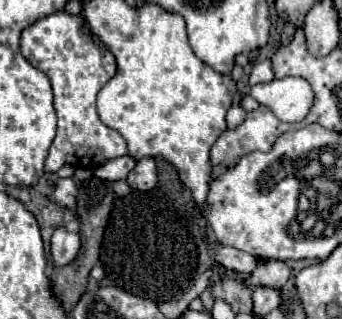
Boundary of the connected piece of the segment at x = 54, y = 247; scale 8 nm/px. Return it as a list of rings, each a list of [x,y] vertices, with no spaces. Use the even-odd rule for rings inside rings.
[[[58,227],[50,239],[50,255],[52,255],[52,263],[56,267],[68,265],[76,253],[80,249],[80,237],[78,233],[70,233],[64,227]]]

